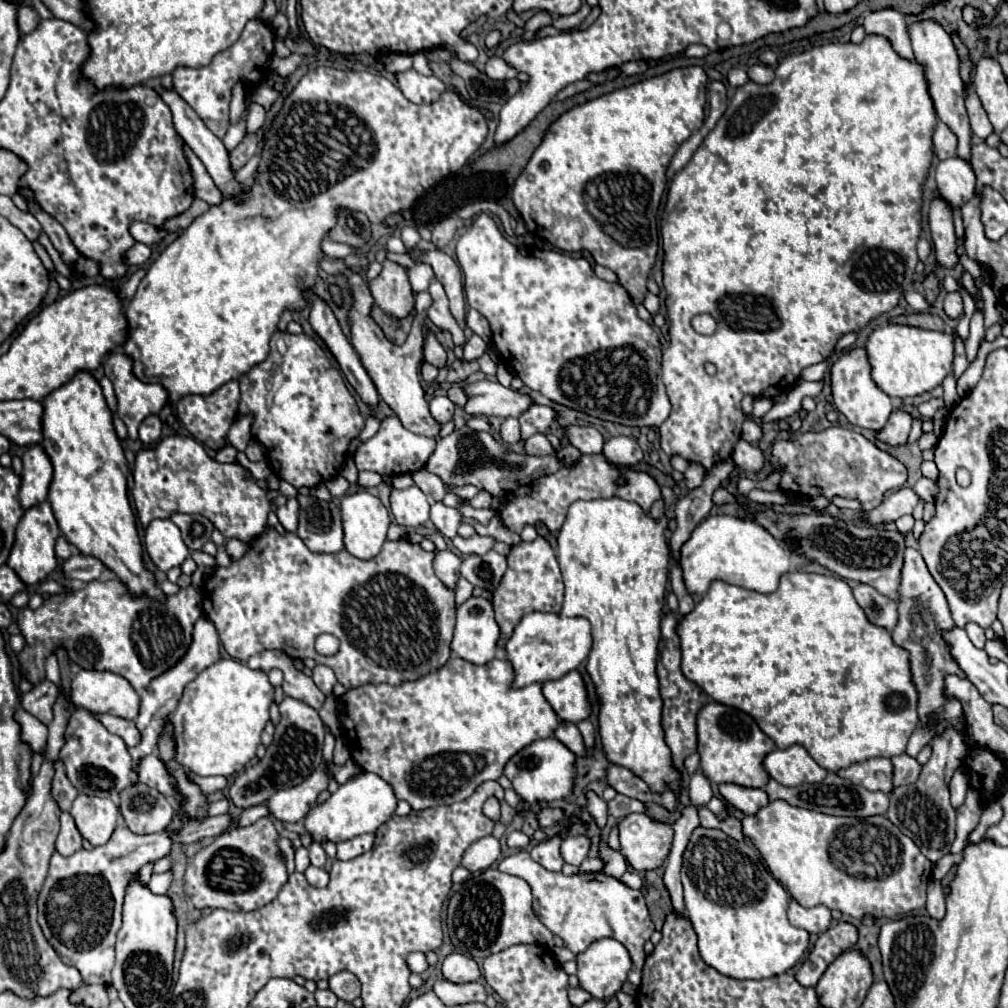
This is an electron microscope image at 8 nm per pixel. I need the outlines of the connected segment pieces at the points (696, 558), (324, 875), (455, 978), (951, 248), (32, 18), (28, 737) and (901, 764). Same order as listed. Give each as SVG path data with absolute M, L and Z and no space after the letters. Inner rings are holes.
M729 515L707 517L701 525L695 527L695 531L691 533L691 539L681 547L681 569L683 569L683 577L685 577L685 585L687 585L689 593L699 593L699 595L703 595L709 589L709 585L717 579L721 579L729 585L757 591L757 593L773 593L779 585L781 575L791 571L789 557L785 557L785 549L767 529L763 529L755 521L729 517Z
M313 865L307 867L305 877L307 877L307 881L309 881L313 887L325 887L325 885L329 883L329 873L327 873L325 869L319 869L319 867L313 867Z
M451 953L443 961L443 977L453 983L469 983L477 981L481 977L481 971L471 957L463 953Z
M935 195L929 209L929 225L933 243L937 249L937 261L943 267L953 267L959 263L959 257L955 255L955 229L953 229L953 215L949 203Z
M19 5L19 11L17 13L19 13L19 29L21 29L21 33L29 33L29 31L33 31L37 27L39 17L37 17L35 9Z
M19 709L19 711L15 713L15 717L17 717L19 725L21 725L21 739L23 739L25 743L29 743L33 751L41 751L41 753L43 753L43 751L45 751L47 727L45 727L41 721L37 721L33 715L25 713L25 709Z
M897 755L891 759L893 763L893 785L901 787L901 785L911 785L917 781L919 773L921 773L921 765L909 757L909 755Z

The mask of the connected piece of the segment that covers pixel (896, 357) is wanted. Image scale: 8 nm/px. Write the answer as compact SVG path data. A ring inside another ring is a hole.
M907 325L877 327L869 335L865 349L875 385L889 397L897 399L907 399L925 391L933 391L953 369L953 339L951 335L939 331L917 329Z

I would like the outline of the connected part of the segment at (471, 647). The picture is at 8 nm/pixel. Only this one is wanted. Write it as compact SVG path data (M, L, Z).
M471 597L457 609L455 637L451 649L465 661L485 665L495 659L499 625L493 617L493 605L485 597Z

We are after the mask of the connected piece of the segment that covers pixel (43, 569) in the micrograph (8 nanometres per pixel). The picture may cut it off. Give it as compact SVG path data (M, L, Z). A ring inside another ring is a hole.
M47 501L41 503L41 505L35 505L29 511L25 511L25 515L21 517L21 521L17 525L17 535L15 535L11 555L7 559L7 565L17 573L17 577L25 585L37 585L51 571L55 571L55 567L57 567L57 555L55 555L55 539L57 539L57 535L59 535L59 527L57 527L57 521L53 517L51 505Z

